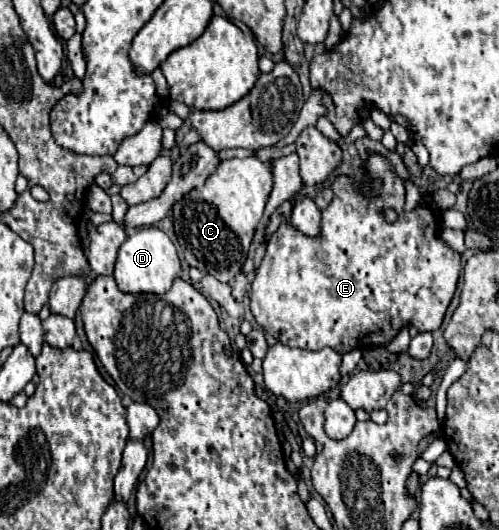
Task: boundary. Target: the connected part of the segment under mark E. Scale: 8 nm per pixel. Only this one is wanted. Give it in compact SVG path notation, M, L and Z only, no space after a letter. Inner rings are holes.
M370 153L364 169L370 177L370 189L366 191L346 175L334 179L334 199L322 209L320 235L308 237L292 227L292 223L282 223L268 239L264 259L252 281L252 315L266 333L284 345L310 351L332 347L338 353L348 353L354 349L384 347L410 325L420 333L436 331L442 325L456 291L462 257L442 241L440 217L436 211L430 211L426 205L418 205L410 213L402 209L406 189L384 155ZM384 207L392 207L398 213L398 219L390 225L384 223L380 215Z

